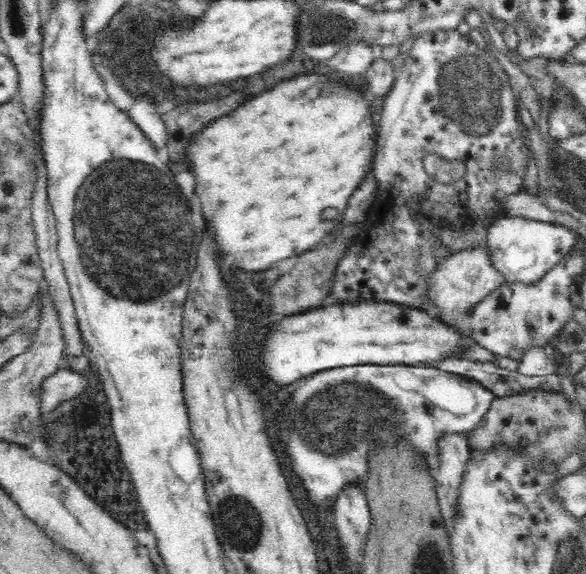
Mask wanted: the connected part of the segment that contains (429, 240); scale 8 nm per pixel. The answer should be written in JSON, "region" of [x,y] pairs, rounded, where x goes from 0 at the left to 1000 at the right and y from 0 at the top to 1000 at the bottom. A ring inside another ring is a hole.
{"region":[[[780,49],[720,54],[708,64],[698,99],[674,139],[671,155],[648,179],[652,221],[635,305],[642,343],[618,385],[618,408],[573,469],[565,517],[577,526],[618,521],[671,526],[739,544],[746,535],[737,500],[741,483],[782,439],[758,423],[751,406],[778,395],[805,397],[823,382],[841,387],[867,376],[863,350],[901,329],[898,308],[911,275],[870,131],[838,89],[788,61]],[[730,270],[788,282],[794,305],[785,319],[775,328],[741,322],[724,291]]]}

